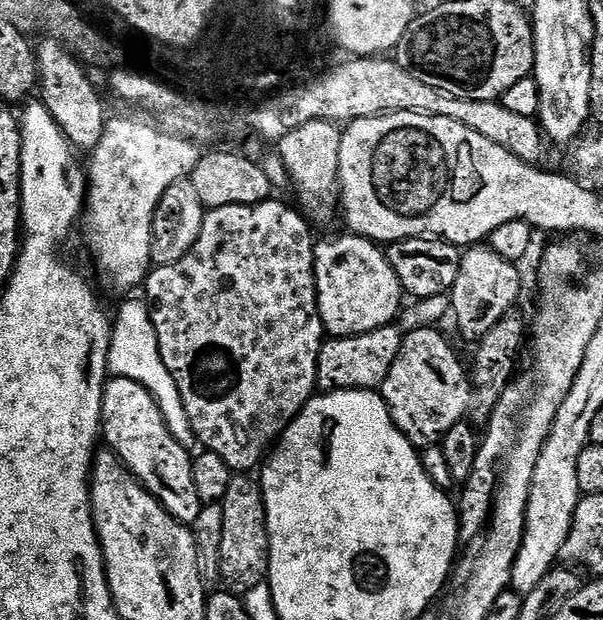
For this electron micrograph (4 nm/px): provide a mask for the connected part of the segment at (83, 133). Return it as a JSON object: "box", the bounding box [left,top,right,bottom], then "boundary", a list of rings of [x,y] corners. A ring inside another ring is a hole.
{"box":[36,38,108,152],"boundary":[[[43,38],[39,43],[42,44],[39,47],[37,44],[36,54],[41,102],[46,104],[48,113],[52,113],[56,125],[60,125],[71,147],[79,152],[93,152],[94,146],[98,144],[104,133],[108,112],[102,104],[101,97],[98,96],[97,89],[94,88],[93,81],[86,76],[87,68],[79,63],[66,48],[60,46],[55,39]]]}

